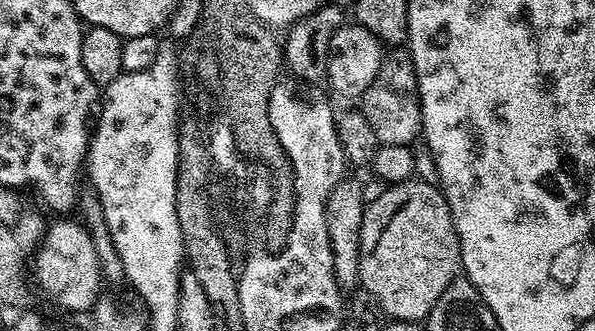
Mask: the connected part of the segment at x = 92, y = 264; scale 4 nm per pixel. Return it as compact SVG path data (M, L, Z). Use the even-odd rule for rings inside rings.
M61 217L46 228L31 262L31 273L36 286L38 283L40 289L55 304L67 311L88 312L100 296L103 278L89 230L82 222L75 222L73 219Z

